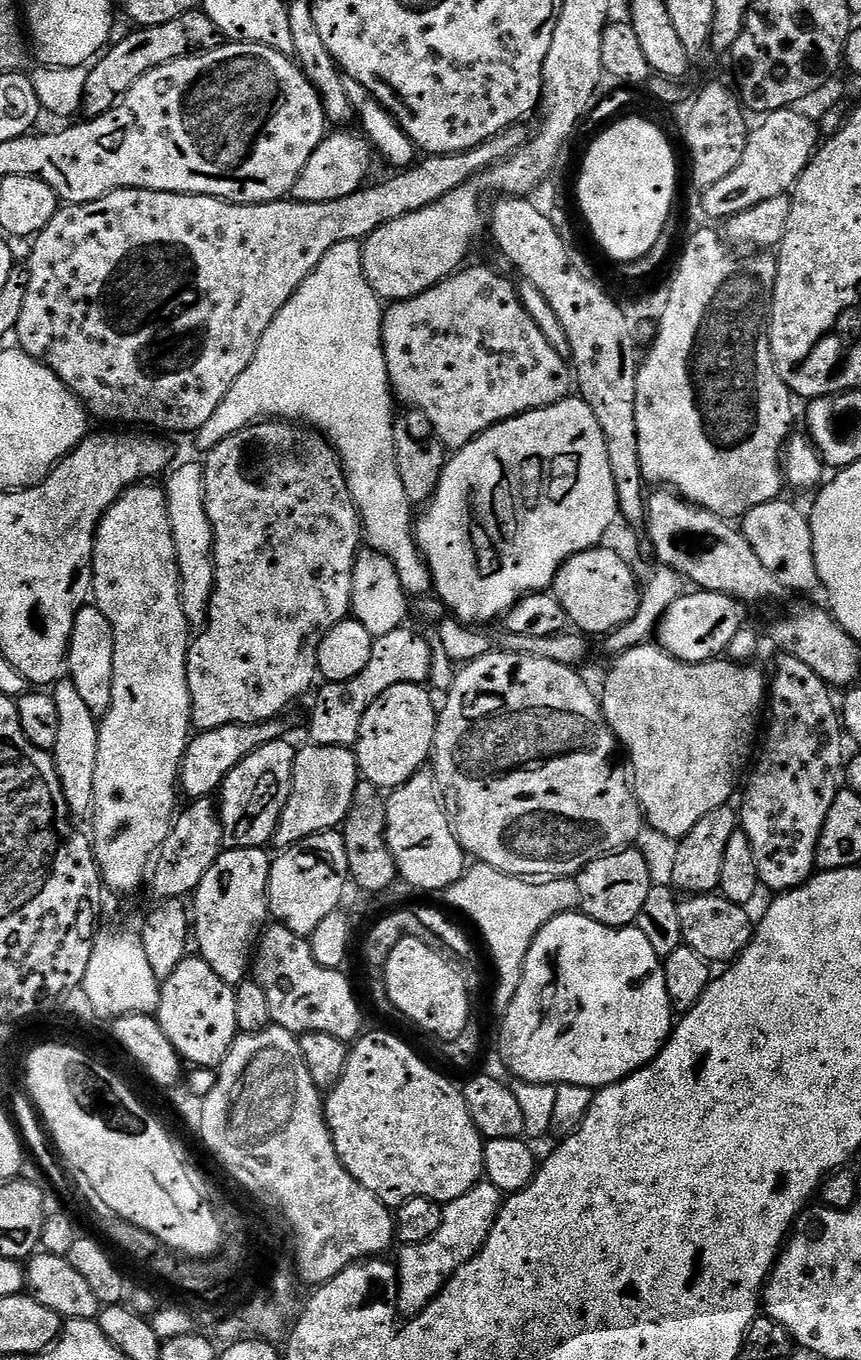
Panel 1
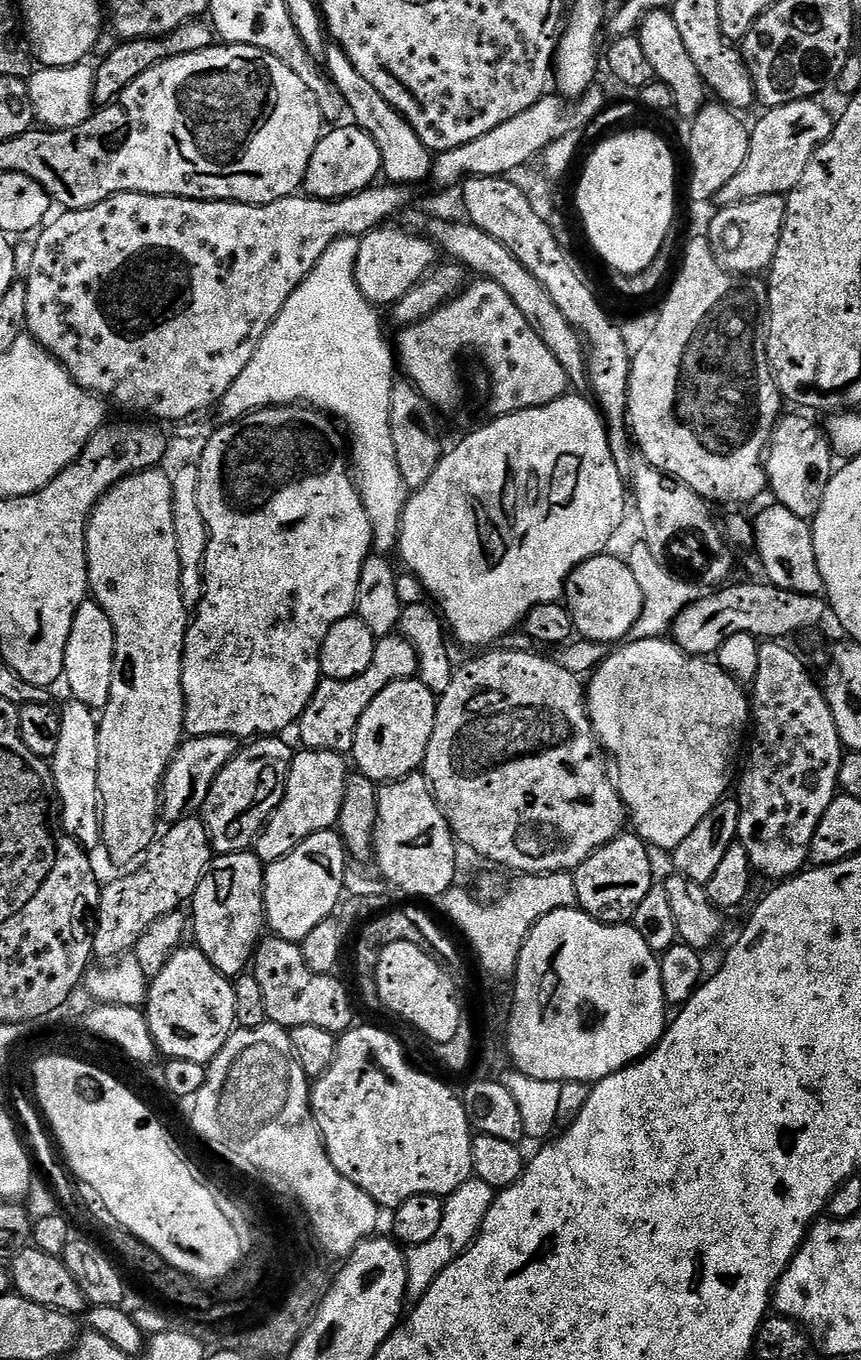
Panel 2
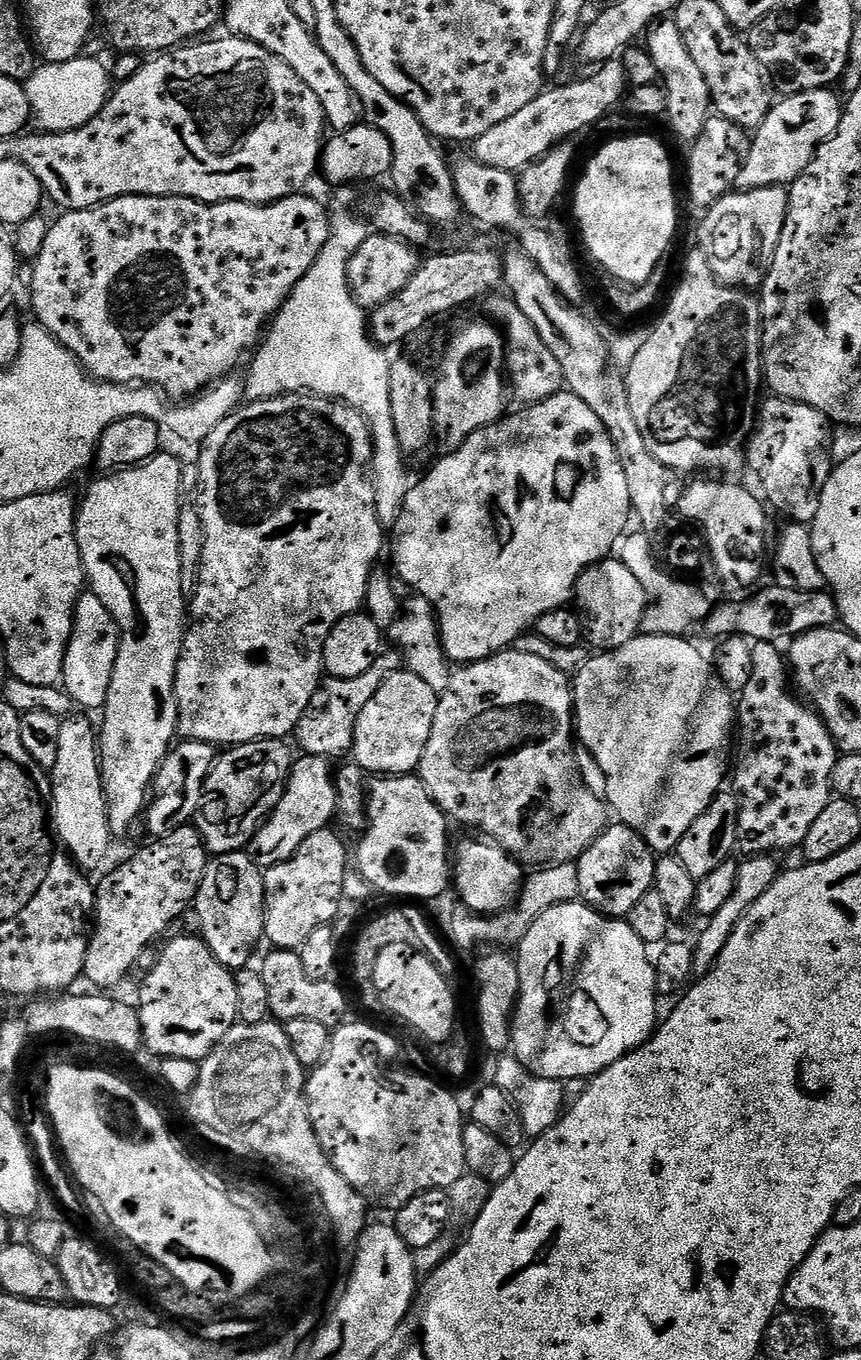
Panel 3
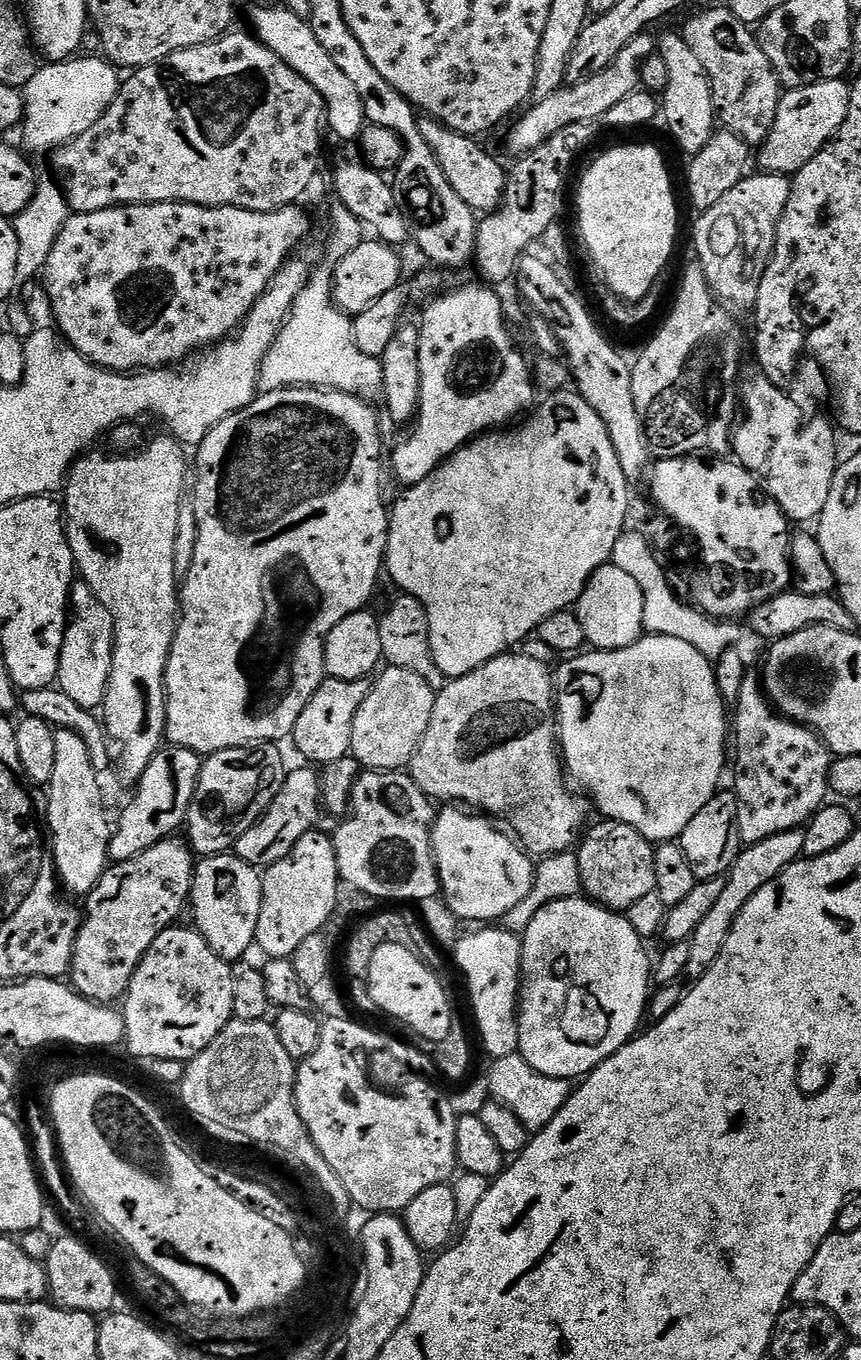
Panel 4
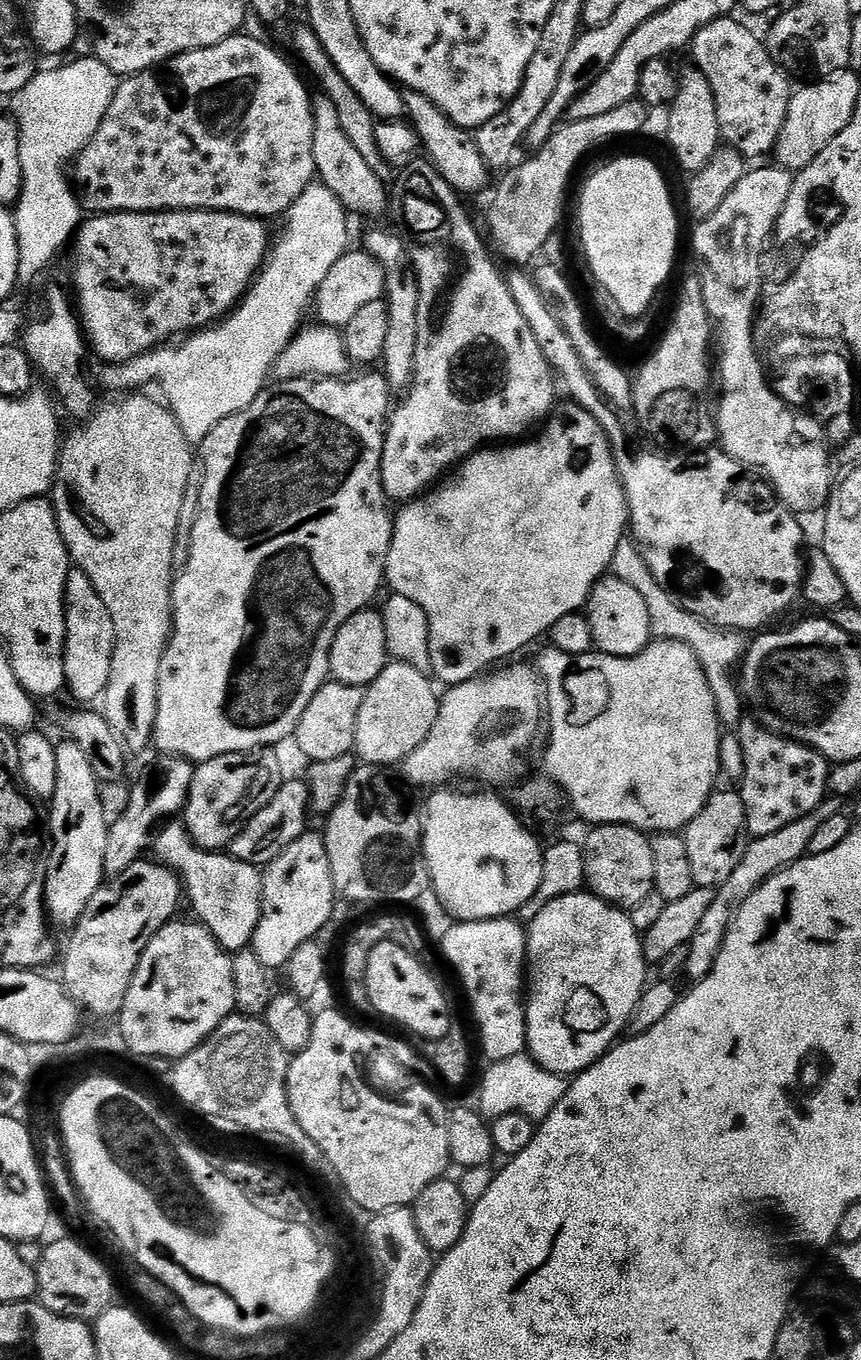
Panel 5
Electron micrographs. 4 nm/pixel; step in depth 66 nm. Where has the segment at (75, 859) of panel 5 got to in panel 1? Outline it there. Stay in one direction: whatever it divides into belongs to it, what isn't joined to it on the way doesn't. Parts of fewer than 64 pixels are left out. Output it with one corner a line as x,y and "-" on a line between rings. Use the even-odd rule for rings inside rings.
71,678
56,681
50,694
58,706
58,740
51,750
56,762
58,778
62,782
64,797
68,803
68,811
73,817
87,817
93,811
94,798
94,762
98,762
98,718
93,715
86,702
78,694
78,686
74,686

